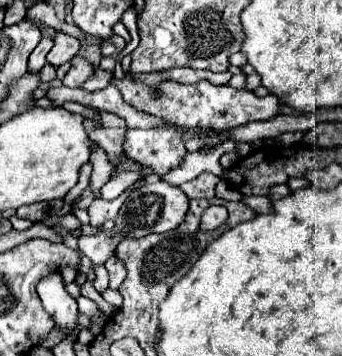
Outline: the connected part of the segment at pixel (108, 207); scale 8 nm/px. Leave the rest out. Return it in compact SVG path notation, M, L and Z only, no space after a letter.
M123 192L123 194L121 194L117 200L113 200L113 202L95 198L93 204L91 204L89 210L87 210L87 212L89 212L89 218L91 218L91 226L99 228L99 226L103 226L105 220L115 220L117 214L119 214L119 208L123 206L123 202L125 202L127 196L129 196L129 194Z

